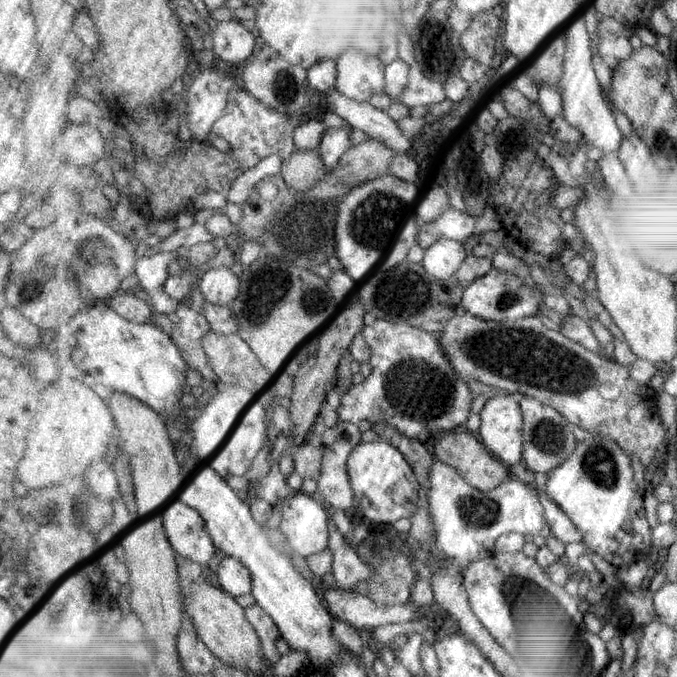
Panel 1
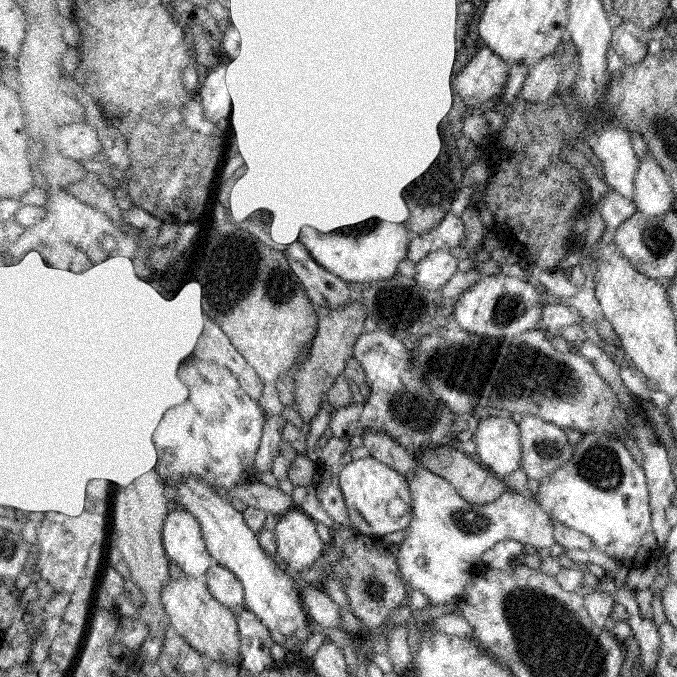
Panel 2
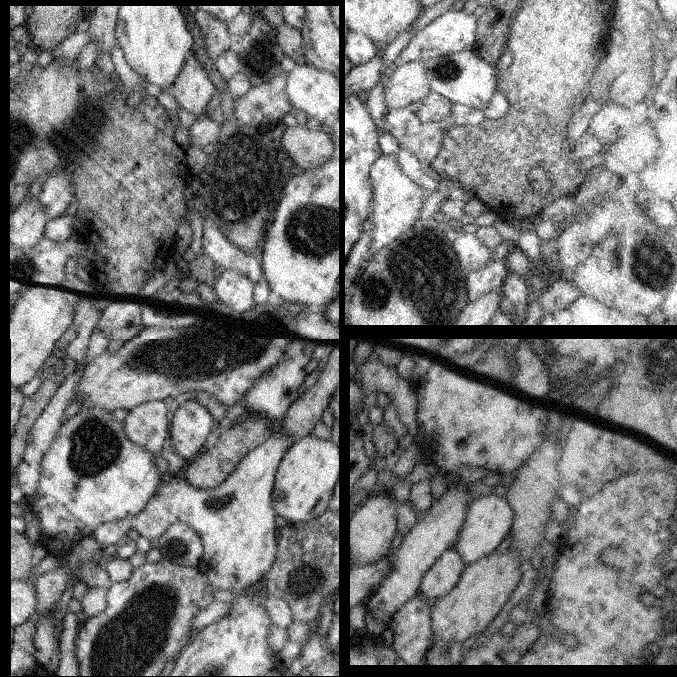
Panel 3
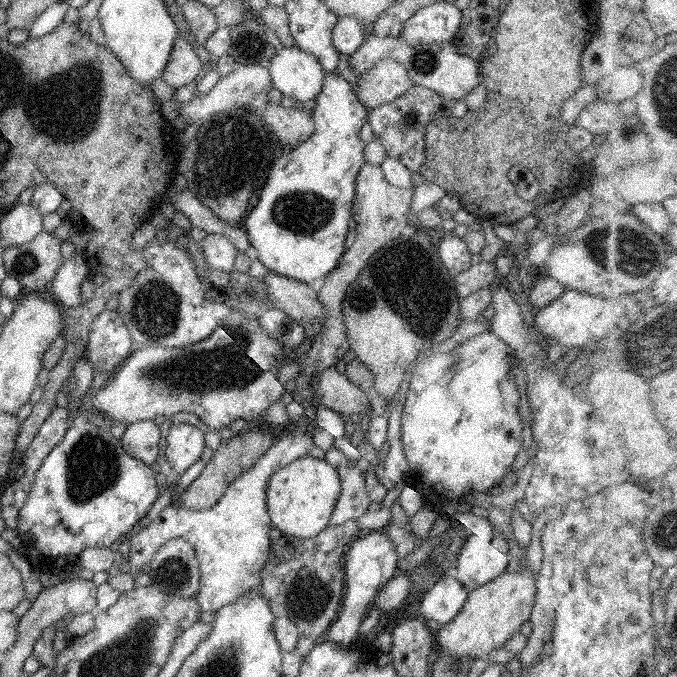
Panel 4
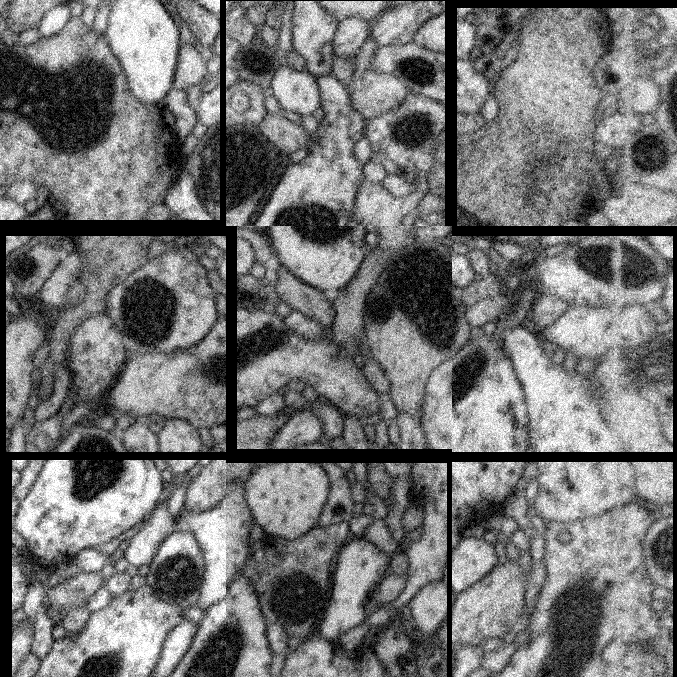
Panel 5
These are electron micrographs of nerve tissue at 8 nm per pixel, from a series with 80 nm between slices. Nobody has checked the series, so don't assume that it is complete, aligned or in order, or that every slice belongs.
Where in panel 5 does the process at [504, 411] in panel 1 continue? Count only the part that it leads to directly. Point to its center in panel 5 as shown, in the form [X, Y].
[179, 443]

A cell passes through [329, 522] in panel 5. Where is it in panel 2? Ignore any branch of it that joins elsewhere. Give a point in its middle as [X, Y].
[337, 452]

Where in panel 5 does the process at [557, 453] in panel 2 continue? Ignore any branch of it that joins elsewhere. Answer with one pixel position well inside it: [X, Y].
[142, 443]

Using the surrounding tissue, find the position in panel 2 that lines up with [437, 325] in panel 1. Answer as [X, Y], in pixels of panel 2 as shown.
[432, 342]

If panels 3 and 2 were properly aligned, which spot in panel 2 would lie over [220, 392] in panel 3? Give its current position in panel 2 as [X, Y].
[465, 414]

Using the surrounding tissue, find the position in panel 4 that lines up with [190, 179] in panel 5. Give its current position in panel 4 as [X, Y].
[186, 176]

